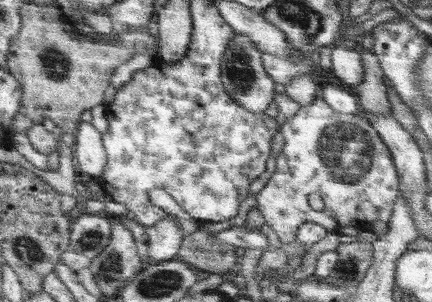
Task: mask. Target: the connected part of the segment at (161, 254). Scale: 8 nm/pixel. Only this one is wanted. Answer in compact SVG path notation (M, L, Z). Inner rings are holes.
M162 218L153 226L146 227L146 233L148 234L148 260L145 265L176 258L183 239L177 219Z

